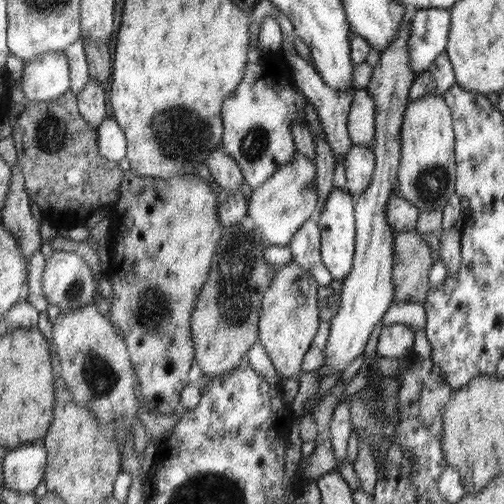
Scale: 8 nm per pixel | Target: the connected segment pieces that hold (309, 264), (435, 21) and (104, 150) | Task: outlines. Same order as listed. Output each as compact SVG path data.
M311 218L287 246L293 254L293 261L310 272L319 286L329 286L334 276L322 259L322 232L317 219Z
M449 8L413 11L410 20L409 54L414 74L429 70L448 48L452 12Z
M113 114L96 130L101 156L113 162L121 162L128 153L128 138Z

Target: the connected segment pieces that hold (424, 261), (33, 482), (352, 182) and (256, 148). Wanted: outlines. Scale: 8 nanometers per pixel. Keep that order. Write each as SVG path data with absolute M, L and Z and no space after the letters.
M417 230L396 234L394 244L394 302L426 304L430 286L429 273L434 266L433 254Z
M44 442L8 450L2 463L5 486L19 495L33 494L43 482L48 461Z
M354 144L344 159L346 188L358 199L373 183L376 174L376 154L372 147Z
M261 52L257 63L248 63L245 71L244 82L240 84L229 100L224 102L222 119L224 120L224 138L222 148L232 156L242 168L245 182L255 191L267 183L277 169L284 164L289 164L295 158L298 148L293 138L292 122L305 121L305 106L307 101L297 93L298 84L292 75L292 69L281 52Z

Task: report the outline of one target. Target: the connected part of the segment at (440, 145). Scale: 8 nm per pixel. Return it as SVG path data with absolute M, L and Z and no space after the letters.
M428 94L413 100L405 111L401 137L401 162L398 170L400 194L410 200L421 212L435 212L447 206L450 196L456 193L456 132L452 108L446 103L444 95Z

